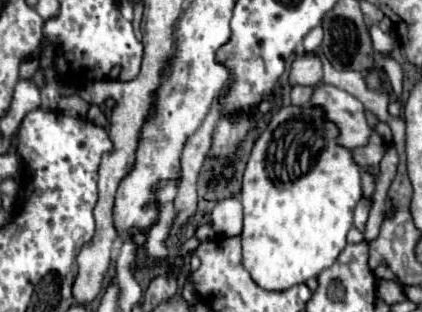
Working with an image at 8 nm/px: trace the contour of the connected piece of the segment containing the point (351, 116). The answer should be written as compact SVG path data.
M317 84L311 104L323 106L323 110L327 110L327 118L331 118L339 126L341 146L353 150L369 142L373 128L367 124L365 106L355 96L331 84Z

